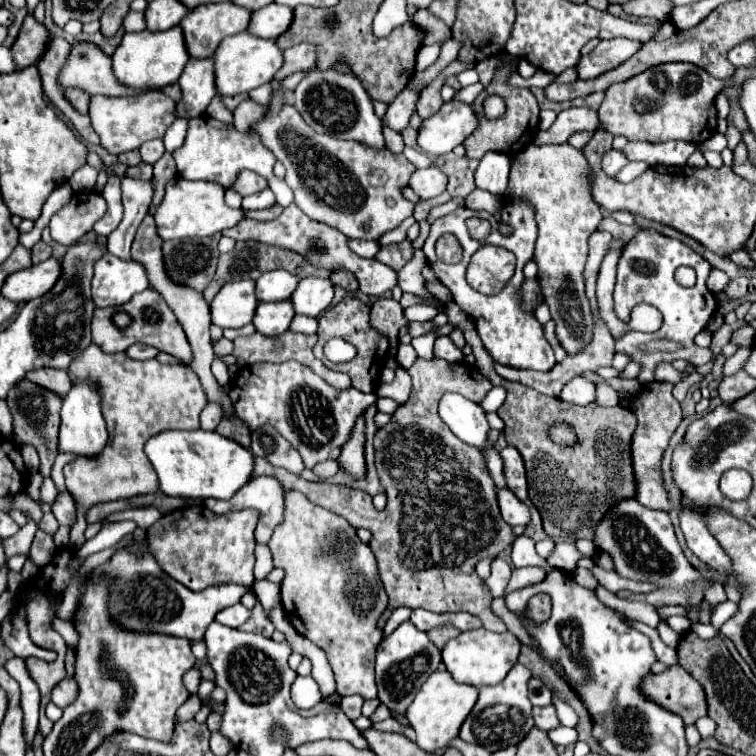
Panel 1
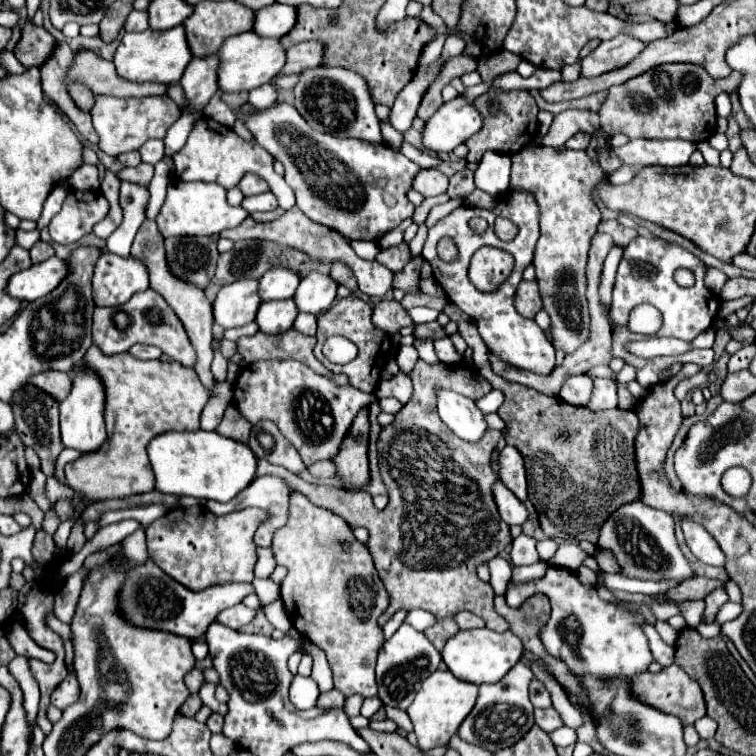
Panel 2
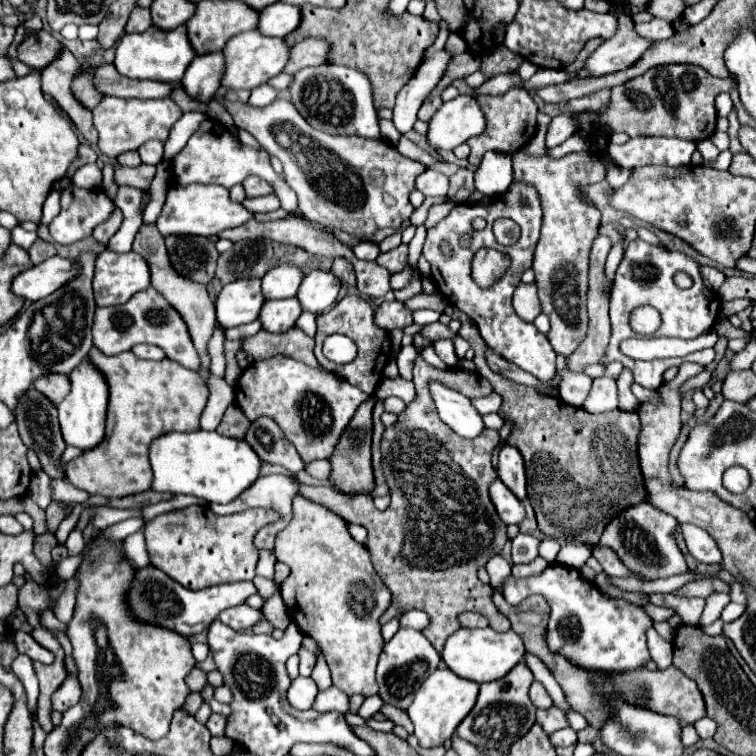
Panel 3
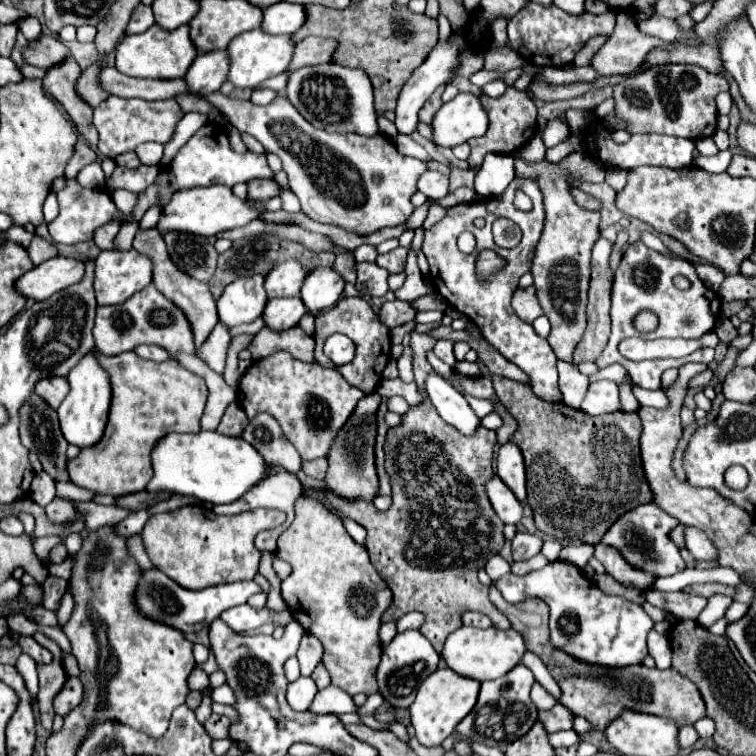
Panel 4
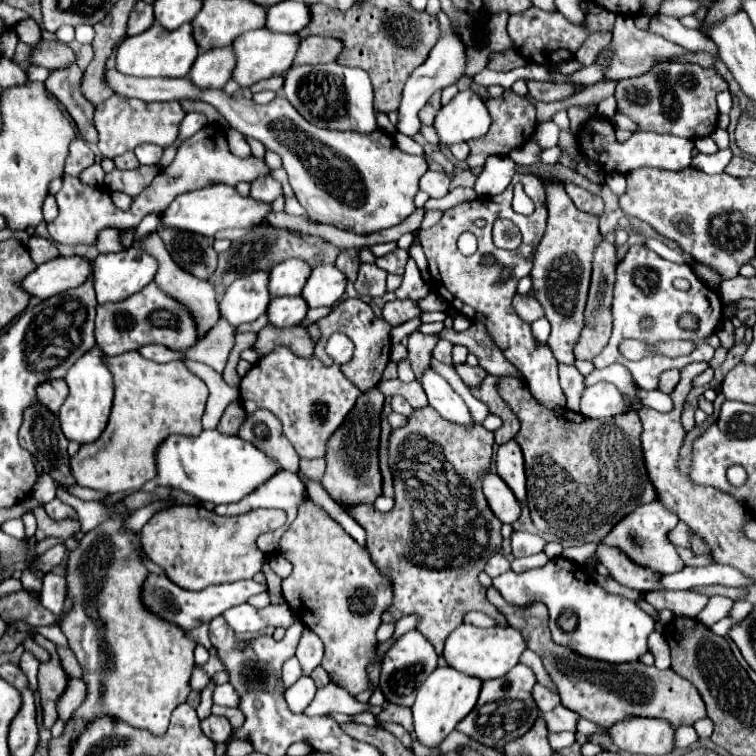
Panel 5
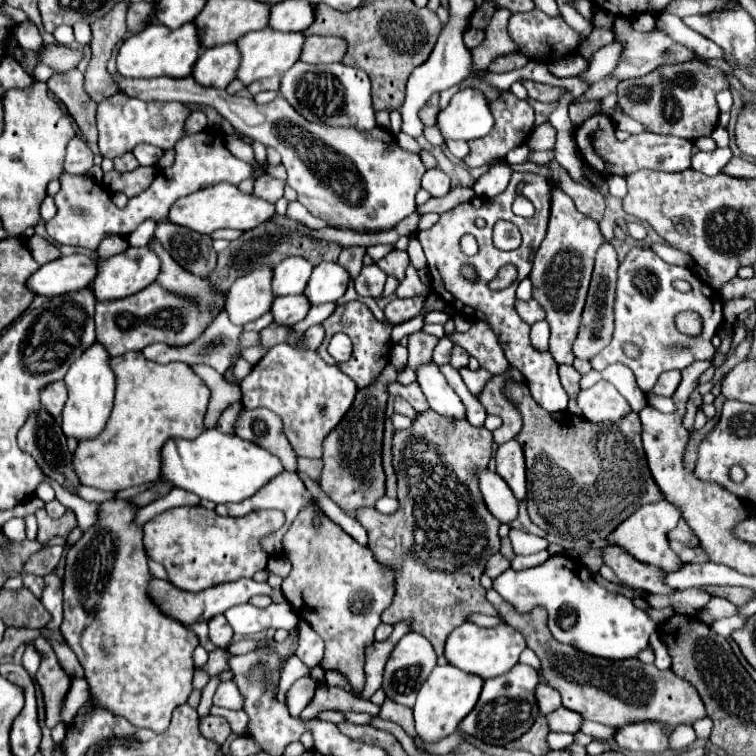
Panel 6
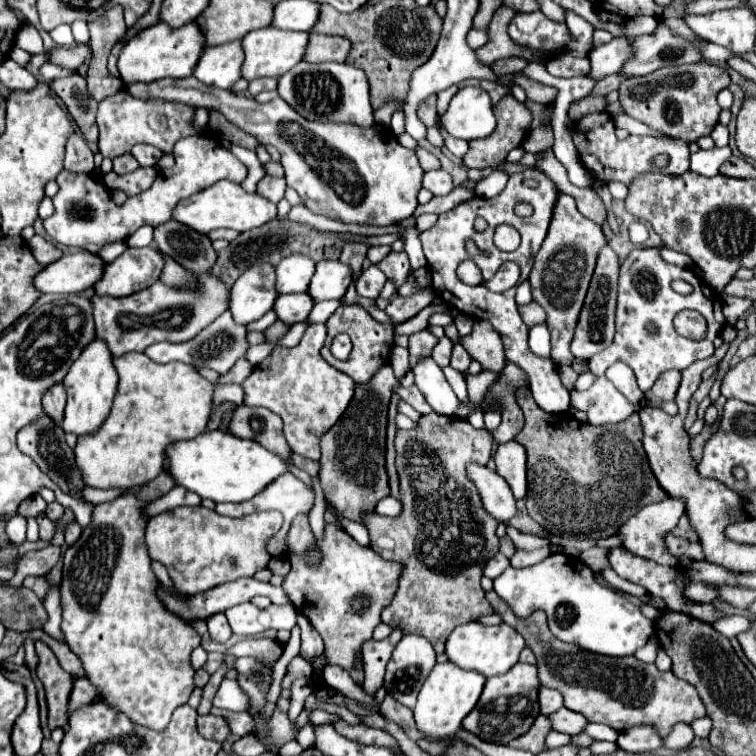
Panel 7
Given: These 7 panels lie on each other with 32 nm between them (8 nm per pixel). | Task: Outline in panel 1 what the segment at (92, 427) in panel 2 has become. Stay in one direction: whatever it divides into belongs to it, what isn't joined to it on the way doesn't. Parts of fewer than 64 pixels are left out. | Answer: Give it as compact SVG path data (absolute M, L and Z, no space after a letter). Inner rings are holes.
M82 382L72 386L68 396L64 398L60 414L62 414L62 424L60 424L60 436L58 436L58 452L60 454L70 452L84 458L100 456L100 452L108 444L108 430L100 412L100 400L98 400L94 384Z

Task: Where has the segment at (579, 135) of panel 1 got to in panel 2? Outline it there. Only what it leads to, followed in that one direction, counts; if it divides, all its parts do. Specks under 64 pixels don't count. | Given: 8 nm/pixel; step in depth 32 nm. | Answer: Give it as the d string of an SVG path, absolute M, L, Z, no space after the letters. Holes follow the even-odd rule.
M580 132L580 134L574 134L564 146L568 146L568 148L574 148L574 150L584 150L586 146L588 146L588 142L590 142L590 134L586 134L586 132Z

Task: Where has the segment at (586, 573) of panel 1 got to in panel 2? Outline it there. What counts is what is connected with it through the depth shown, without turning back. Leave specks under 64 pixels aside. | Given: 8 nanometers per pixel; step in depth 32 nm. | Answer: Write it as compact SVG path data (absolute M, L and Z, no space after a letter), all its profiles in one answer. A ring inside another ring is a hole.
M580 566L580 568L576 570L576 576L578 576L578 580L580 580L582 584L586 584L586 586L596 586L596 584L598 584L596 572L590 570L590 568L586 568L586 566Z

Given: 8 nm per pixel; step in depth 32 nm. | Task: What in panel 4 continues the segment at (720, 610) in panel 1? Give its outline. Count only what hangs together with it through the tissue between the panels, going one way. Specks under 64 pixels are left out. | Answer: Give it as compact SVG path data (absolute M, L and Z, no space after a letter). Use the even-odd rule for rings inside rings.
M732 602L730 606L728 606L728 610L726 610L726 614L724 614L724 618L728 620L728 622L736 622L736 620L740 620L744 614L746 614L746 610L748 610L748 604L740 604L740 602Z

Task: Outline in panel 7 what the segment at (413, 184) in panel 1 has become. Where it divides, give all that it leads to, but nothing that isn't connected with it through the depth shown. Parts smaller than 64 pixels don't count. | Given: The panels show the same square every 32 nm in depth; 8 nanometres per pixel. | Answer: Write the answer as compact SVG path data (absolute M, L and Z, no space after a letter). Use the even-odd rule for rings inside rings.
M430 170L430 172L426 172L424 180L422 180L422 186L426 190L430 190L434 196L446 196L454 188L450 174L444 172L444 170Z

